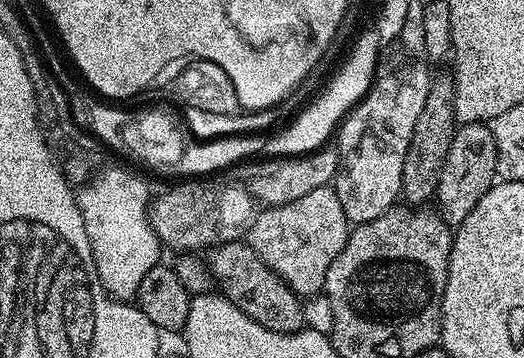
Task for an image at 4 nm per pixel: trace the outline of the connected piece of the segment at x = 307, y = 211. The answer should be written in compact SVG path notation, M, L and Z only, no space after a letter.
M334 187L309 190L305 198L297 198L297 202L285 202L283 206L264 207L258 213L253 226L247 232L245 240L261 258L265 266L269 266L281 277L288 288L295 291L300 298L318 296L325 289L325 278L329 274L329 266L333 266L333 258L341 254L349 235L349 221L345 210L341 210L341 198Z

